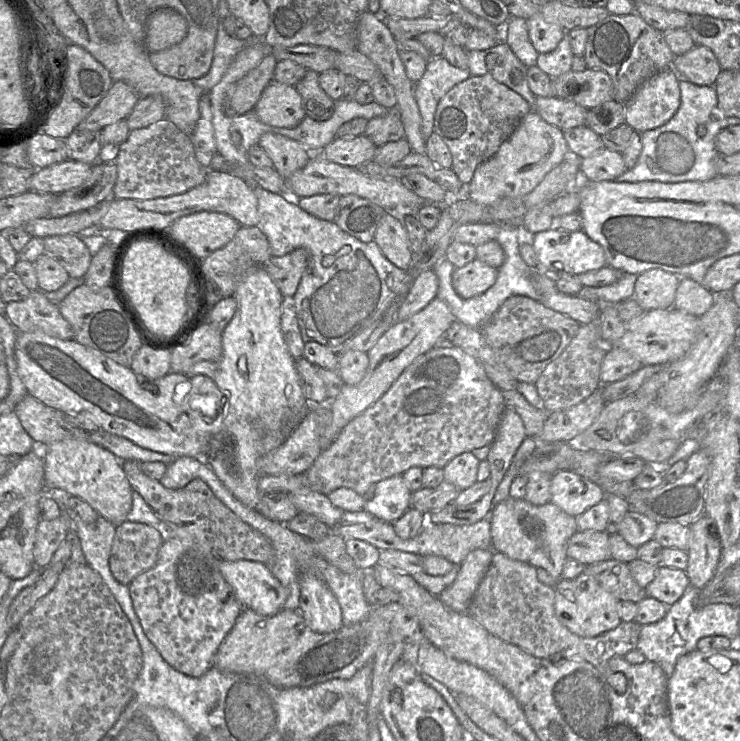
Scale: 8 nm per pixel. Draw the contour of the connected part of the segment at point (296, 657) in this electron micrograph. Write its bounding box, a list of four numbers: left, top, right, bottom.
[213,603,420,688]

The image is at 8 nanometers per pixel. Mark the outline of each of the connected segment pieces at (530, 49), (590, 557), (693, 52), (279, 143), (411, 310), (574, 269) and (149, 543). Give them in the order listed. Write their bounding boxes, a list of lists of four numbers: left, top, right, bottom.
[[503,17,539,66],[567,531,611,565],[672,45,722,86],[258,132,312,179],[398,269,439,320],[527,227,606,278],[110,520,163,585]]

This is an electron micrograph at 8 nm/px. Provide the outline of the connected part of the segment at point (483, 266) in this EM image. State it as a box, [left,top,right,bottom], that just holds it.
[452,258,497,299]

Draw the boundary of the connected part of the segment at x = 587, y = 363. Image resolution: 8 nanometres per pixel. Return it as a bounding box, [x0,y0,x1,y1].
[534,320,607,413]

